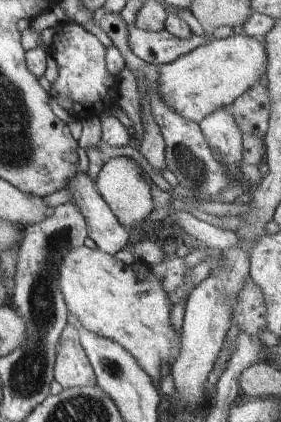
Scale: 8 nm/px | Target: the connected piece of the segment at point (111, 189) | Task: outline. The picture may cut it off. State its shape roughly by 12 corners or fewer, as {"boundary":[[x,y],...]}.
{"boundary":[[128,157],[106,159],[96,188],[123,226],[143,225],[155,204]]}

